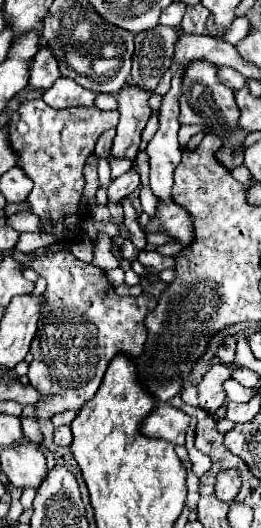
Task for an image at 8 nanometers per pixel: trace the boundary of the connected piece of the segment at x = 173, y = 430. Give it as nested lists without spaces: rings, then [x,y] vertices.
[[[159,403],[151,415],[141,425],[141,433],[147,437],[165,439],[173,445],[185,445],[185,435],[189,427],[189,415],[171,405]]]

